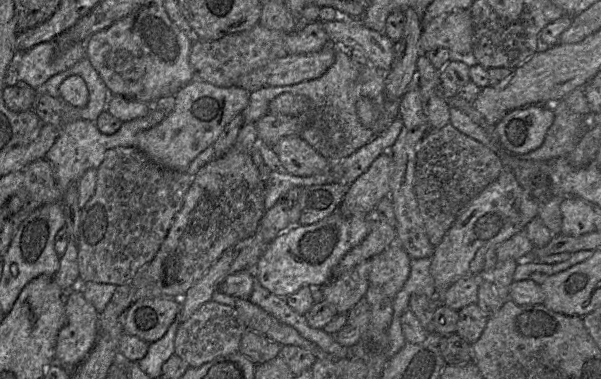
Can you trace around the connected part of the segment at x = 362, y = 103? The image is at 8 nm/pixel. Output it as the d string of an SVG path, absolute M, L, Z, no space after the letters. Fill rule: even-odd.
M362 97L357 102L357 116L360 123L367 129L371 129L374 135L380 134L385 131L391 123L399 115L399 102L390 102L388 100L382 100L382 105L376 105L368 98Z

